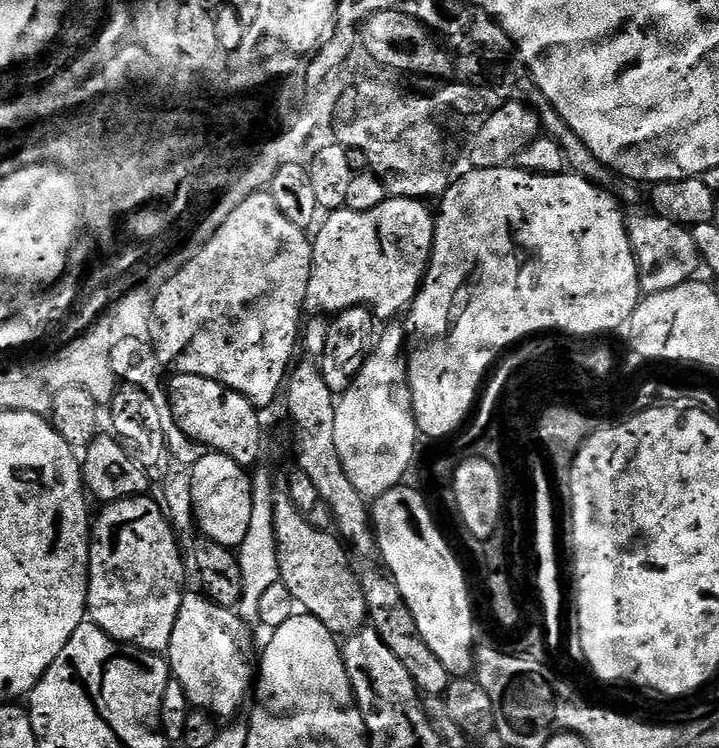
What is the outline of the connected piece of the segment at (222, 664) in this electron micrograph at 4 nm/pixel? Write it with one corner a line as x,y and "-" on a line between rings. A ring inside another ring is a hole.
192,594
185,595
182,606
178,610
178,618
174,622
174,634
170,634
170,646
166,653
166,659
171,672
171,675
182,686
182,690
186,694
189,705
193,709
203,710
205,712
212,713
217,718
223,718
223,716
232,716
240,707
244,704
244,699
249,699
250,693
254,688
254,677
258,672
258,648
252,645
253,629
244,624
243,618
237,615
231,608
224,608
220,604
216,604
213,600
208,599
207,595
199,594
200,596
192,596

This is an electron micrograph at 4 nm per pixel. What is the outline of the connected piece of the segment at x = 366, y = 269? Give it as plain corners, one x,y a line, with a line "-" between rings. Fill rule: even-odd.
393,196
387,198
380,205
372,210
362,210
355,212
354,210
343,207
339,211
329,211
324,217
322,223
315,229
314,239
312,240
312,269
310,270
310,286
306,286
306,302
305,309
312,314
335,314
337,312
345,312
347,308
363,306
372,311
377,321
388,322
405,310
412,307
412,301
416,299
416,295
420,292
420,286
424,282
424,276
429,272
432,264
432,243
436,237
436,218
433,209
428,209
429,205
423,200
407,200
401,196

